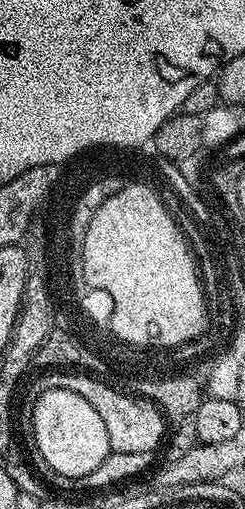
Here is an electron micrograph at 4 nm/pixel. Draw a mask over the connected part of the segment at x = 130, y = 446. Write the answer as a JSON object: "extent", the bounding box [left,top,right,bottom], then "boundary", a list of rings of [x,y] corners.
{"extent":[27,375,167,456],"boundary":[[[58,375],[49,379],[41,379],[37,384],[27,382],[27,400],[33,401],[50,389],[68,389],[68,393],[80,393],[96,413],[104,420],[104,429],[108,429],[108,445],[116,453],[148,453],[153,456],[158,446],[167,438],[166,423],[162,420],[163,412],[154,403],[144,398],[126,395],[124,392],[116,395],[106,390],[102,384],[91,382],[90,379],[79,378],[71,375]]]}

